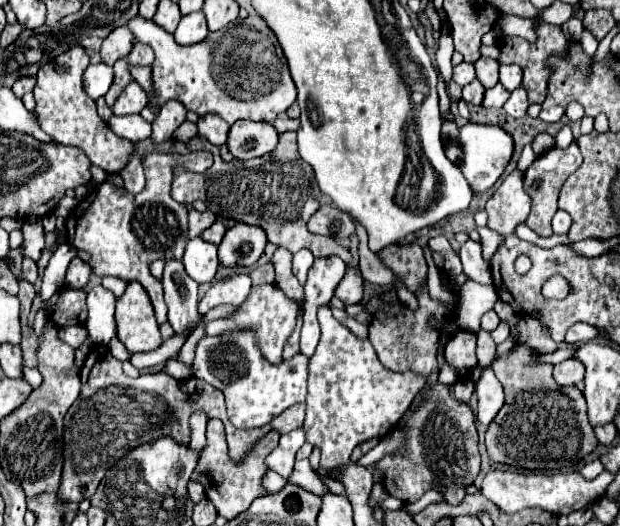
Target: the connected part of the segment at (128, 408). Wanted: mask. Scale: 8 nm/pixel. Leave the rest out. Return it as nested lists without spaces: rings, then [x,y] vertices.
[[[99,347],[99,355],[97,351],[91,351],[85,359],[85,369],[81,369],[81,395],[65,415],[65,465],[59,489],[61,499],[65,503],[89,499],[99,487],[105,471],[141,443],[153,443],[163,435],[171,435],[179,443],[189,443],[189,417],[199,409],[205,411],[209,419],[223,421],[231,461],[239,463],[267,431],[277,429],[287,433],[299,429],[305,419],[306,405],[302,403],[289,407],[261,429],[239,431],[227,419],[225,399],[219,389],[207,383],[197,383],[195,391],[189,395],[189,379],[177,381],[167,373],[147,373],[147,381],[143,377],[129,379],[123,375],[121,361],[111,357],[107,347]]]

